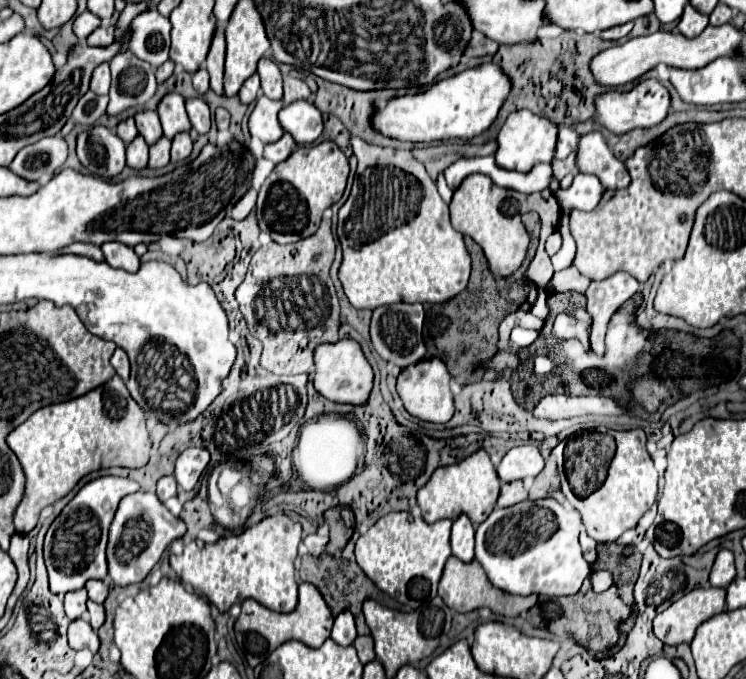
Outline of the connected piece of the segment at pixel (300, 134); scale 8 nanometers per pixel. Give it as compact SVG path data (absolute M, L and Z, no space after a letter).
M296 100L280 110L280 126L292 134L296 144L312 144L322 134L322 114L310 100Z

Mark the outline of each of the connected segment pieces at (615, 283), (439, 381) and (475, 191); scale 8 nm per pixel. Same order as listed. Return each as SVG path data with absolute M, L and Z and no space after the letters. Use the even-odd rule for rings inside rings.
M618 272L606 280L592 282L590 288L586 290L588 306L586 310L590 312L594 324L592 324L592 334L590 334L590 344L592 350L602 356L605 353L605 336L608 322L612 314L634 294L638 292L638 282L626 272Z
M440 358L422 360L418 364L412 364L404 368L398 376L396 390L404 402L404 408L426 422L446 422L454 414L454 402L452 402L452 390L450 390L450 372L446 370L446 364Z
M470 174L458 186L458 190L454 192L454 198L450 202L452 226L462 234L472 236L484 248L484 254L486 254L488 264L490 264L490 272L496 280L512 276L524 262L530 234L522 224L522 214L530 212L530 210L538 210L538 214L542 218L542 228L540 228L538 252L536 252L536 256L526 272L526 278L530 282L534 282L538 288L544 288L548 284L548 280L554 276L554 268L552 268L550 256L544 250L544 242L552 232L556 232L556 226L560 220L560 206L550 190L544 190L538 194L518 194L514 190L496 186L484 174Z

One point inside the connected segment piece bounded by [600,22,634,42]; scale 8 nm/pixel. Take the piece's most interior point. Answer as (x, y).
(618, 32)

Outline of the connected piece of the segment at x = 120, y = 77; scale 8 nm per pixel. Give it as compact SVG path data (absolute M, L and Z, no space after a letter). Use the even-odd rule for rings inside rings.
M124 52L116 54L110 60L112 68L112 88L108 116L118 116L134 106L144 106L156 94L156 76L154 68L134 54ZM136 90L136 92L134 92Z

